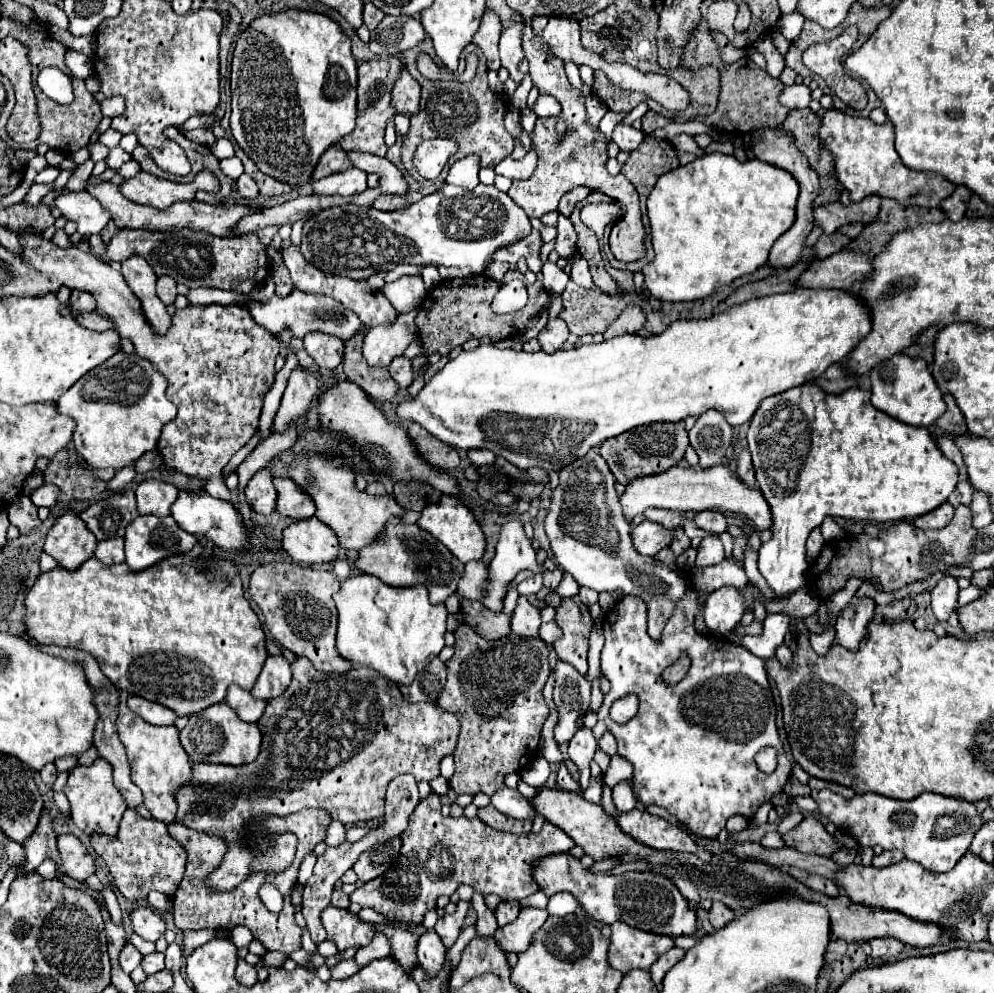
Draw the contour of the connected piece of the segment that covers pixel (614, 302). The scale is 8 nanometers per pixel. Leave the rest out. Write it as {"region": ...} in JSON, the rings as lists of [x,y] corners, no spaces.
{"region":[[[604,256],[604,265],[607,272],[610,272],[622,286],[624,294],[622,296],[608,296],[605,292],[602,292],[598,287],[594,288],[580,288],[580,286],[566,286],[566,290],[562,292],[564,296],[564,308],[560,312],[560,318],[564,318],[568,322],[568,328],[572,334],[576,336],[584,336],[584,334],[603,334],[605,330],[610,326],[610,322],[614,322],[614,318],[618,318],[618,314],[628,306],[628,304],[640,304],[640,296],[638,292],[634,290],[634,284],[632,284],[632,272],[630,270],[616,270],[613,268],[609,261]]]}

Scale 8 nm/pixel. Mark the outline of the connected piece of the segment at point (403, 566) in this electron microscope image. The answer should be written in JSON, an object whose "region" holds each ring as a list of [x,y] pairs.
{"region":[[[396,518],[386,526],[386,534],[382,540],[374,542],[374,546],[366,546],[358,552],[356,568],[360,568],[366,574],[378,576],[384,584],[396,586],[396,588],[408,588],[422,584],[428,588],[434,604],[444,604],[452,594],[456,594],[458,582],[462,578],[464,564],[446,550],[438,540],[434,540],[432,534],[424,532],[416,524],[400,524]]]}

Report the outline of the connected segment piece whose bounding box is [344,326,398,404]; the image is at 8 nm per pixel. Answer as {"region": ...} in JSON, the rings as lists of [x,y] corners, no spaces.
{"region":[[[366,326],[360,330],[358,336],[350,338],[346,342],[344,350],[344,374],[346,380],[358,384],[368,396],[372,396],[376,402],[396,402],[398,384],[390,376],[386,368],[372,368],[364,362],[362,356],[362,338],[366,334]]]}

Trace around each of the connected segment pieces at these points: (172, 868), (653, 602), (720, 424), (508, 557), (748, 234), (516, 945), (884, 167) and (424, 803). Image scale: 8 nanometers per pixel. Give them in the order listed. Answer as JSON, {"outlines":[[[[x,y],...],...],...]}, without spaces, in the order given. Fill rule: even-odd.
{"outlines":[[[[134,810],[124,812],[116,838],[94,834],[92,848],[106,862],[114,886],[130,900],[144,898],[150,890],[172,896],[182,880],[182,862],[186,862],[186,850],[168,836],[164,822],[144,820]]],[[[594,448],[562,470],[560,486],[552,492],[550,512],[544,522],[550,550],[556,562],[572,574],[580,586],[596,592],[620,590],[622,594],[642,598],[648,606],[648,634],[658,640],[674,606],[682,600],[682,594],[690,590],[690,584],[678,566],[638,556],[630,538],[632,526],[622,514],[614,482],[606,460]]],[[[708,410],[700,414],[690,430],[690,446],[700,456],[700,468],[712,468],[722,464],[726,448],[734,444],[732,426],[722,418],[722,412]]],[[[510,516],[500,530],[496,556],[490,562],[490,584],[486,586],[488,596],[482,604],[494,612],[502,610],[508,582],[512,582],[514,576],[526,568],[538,570],[538,574],[544,574],[546,570],[544,564],[538,564],[532,540],[526,536],[520,518]]],[[[716,152],[666,172],[658,178],[648,196],[648,218],[656,256],[642,268],[644,288],[658,300],[690,302],[710,296],[716,290],[716,284],[726,286],[732,280],[754,272],[766,264],[772,244],[794,224],[796,200],[798,182],[794,182],[794,176],[760,160],[738,162],[734,156]]],[[[522,908],[520,916],[514,922],[500,928],[502,938],[498,938],[498,932],[494,934],[494,938],[506,952],[524,952],[530,946],[532,936],[546,922],[546,918],[548,918],[546,910]]],[[[826,110],[822,116],[820,138],[824,146],[834,152],[834,166],[838,180],[850,192],[850,200],[858,202],[870,194],[878,194],[884,198],[894,198],[902,206],[926,206],[936,208],[944,198],[954,192],[954,184],[938,174],[924,174],[906,168],[898,152],[894,150],[894,130],[892,122],[874,124],[870,118],[856,118],[844,114],[842,110]]],[[[430,792],[428,798],[420,800],[414,812],[410,814],[410,822],[406,832],[402,834],[402,848],[396,864],[384,872],[382,876],[362,884],[350,894],[352,902],[358,902],[362,908],[374,908],[382,916],[392,918],[392,920],[406,920],[406,922],[416,922],[420,924],[424,918],[424,912],[428,908],[436,906],[438,896],[452,896],[456,892],[458,884],[468,884],[480,894],[498,894],[502,900],[522,900],[534,892],[540,890],[538,882],[534,882],[534,866],[536,860],[542,860],[550,854],[564,854],[574,848],[574,842],[554,824],[544,822],[540,834],[526,834],[526,836],[516,836],[500,830],[492,830],[490,826],[482,824],[480,818],[444,818],[442,812],[442,802],[440,794]]]]}

